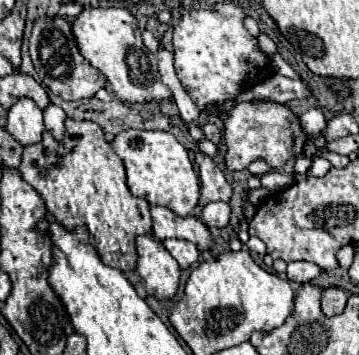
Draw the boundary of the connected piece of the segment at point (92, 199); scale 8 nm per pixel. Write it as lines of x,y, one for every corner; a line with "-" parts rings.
66,118
66,130
62,140
56,140
48,130
44,130
44,136
36,144
24,146
22,162
18,166
18,172
22,174
22,180
28,182
46,202
48,212
66,228
74,226
86,226
90,234
96,240
96,250
102,258
102,262
116,270
134,270
136,268
136,248
134,238
138,234
152,234
152,220
150,220
150,204
144,198
132,196
128,184
126,184
126,170
124,162
114,152
112,144
104,140
104,130
92,122
92,120
74,120

